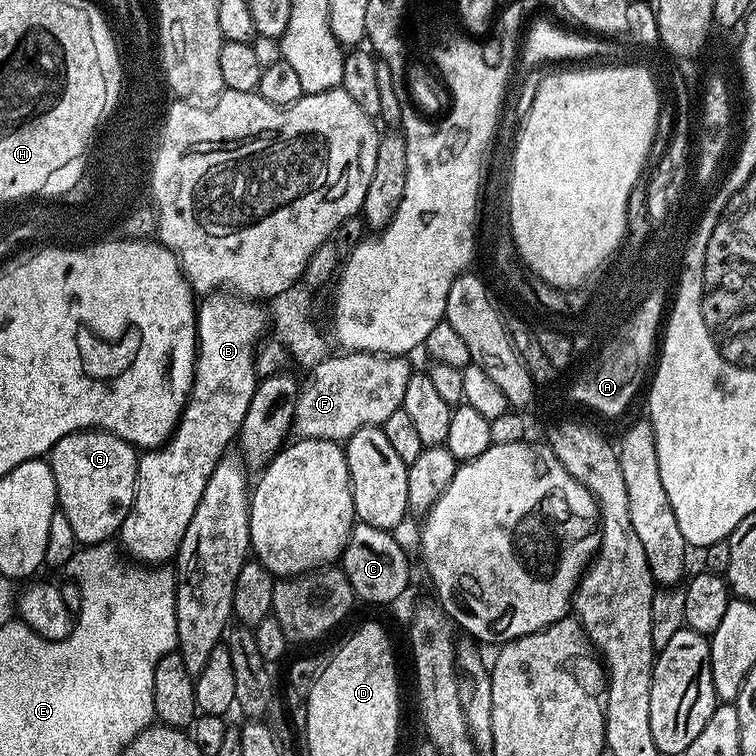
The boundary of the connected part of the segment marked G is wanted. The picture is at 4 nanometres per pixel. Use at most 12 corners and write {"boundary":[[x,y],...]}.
{"boundary":[[89,428],[58,441],[58,511],[84,546],[136,497],[137,449]]}

